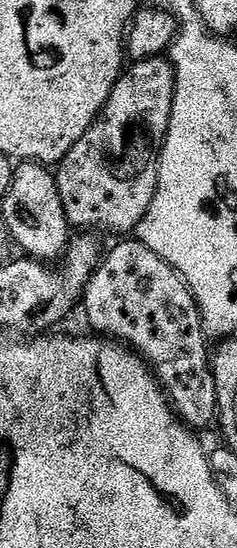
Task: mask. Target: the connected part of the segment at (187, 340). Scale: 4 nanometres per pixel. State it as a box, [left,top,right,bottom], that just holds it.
[82,239,218,431]

